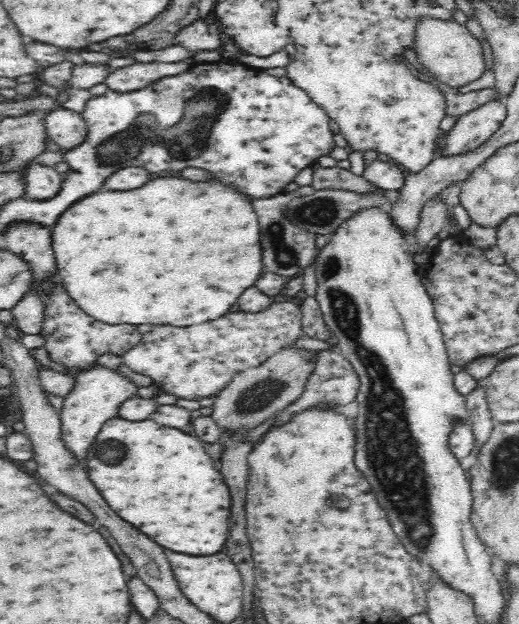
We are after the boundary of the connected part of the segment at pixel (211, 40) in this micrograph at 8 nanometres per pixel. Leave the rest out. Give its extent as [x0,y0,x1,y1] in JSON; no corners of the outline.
[173,18,221,55]

